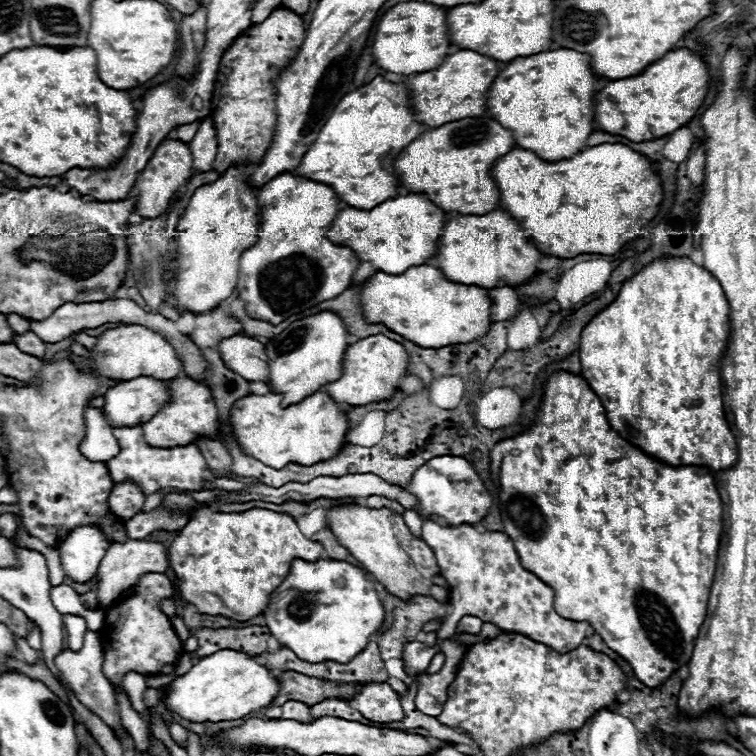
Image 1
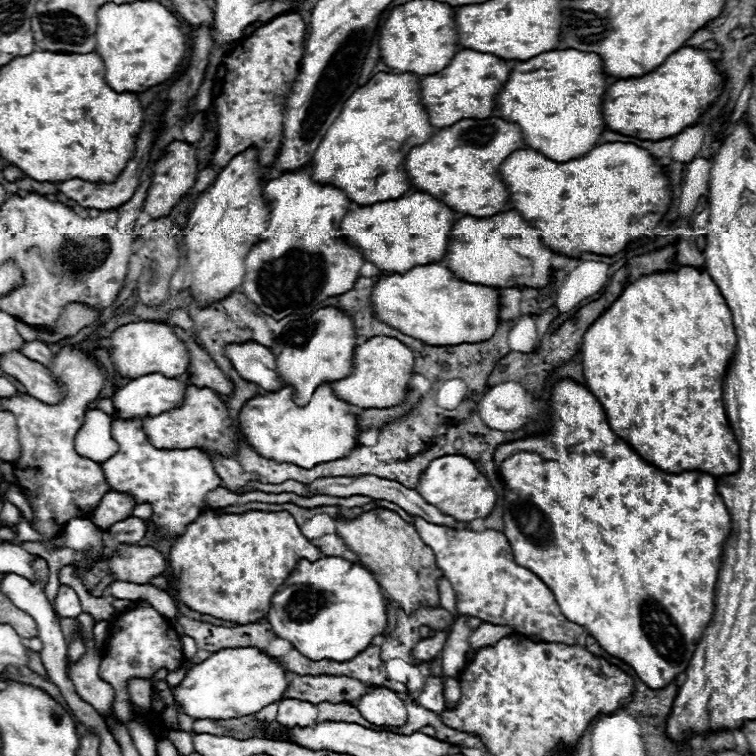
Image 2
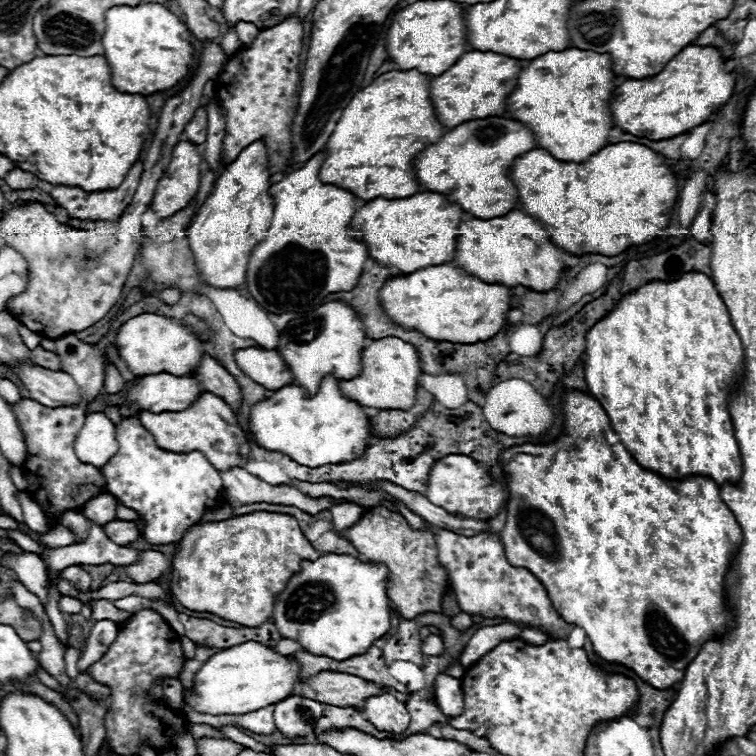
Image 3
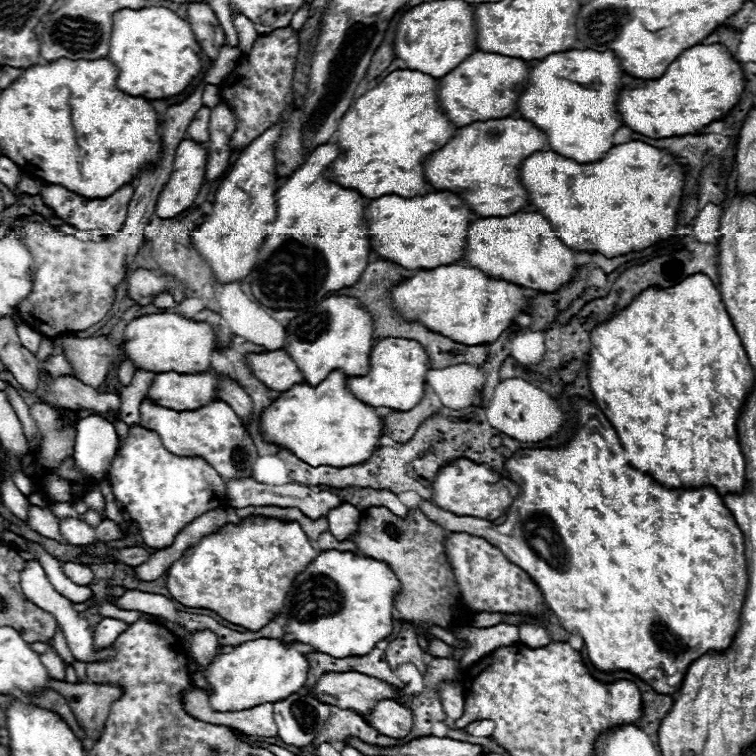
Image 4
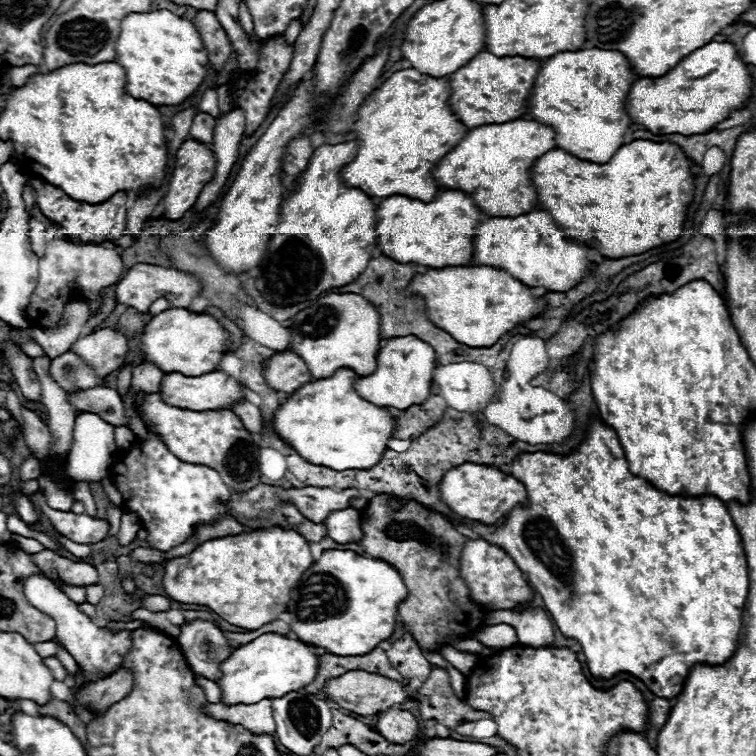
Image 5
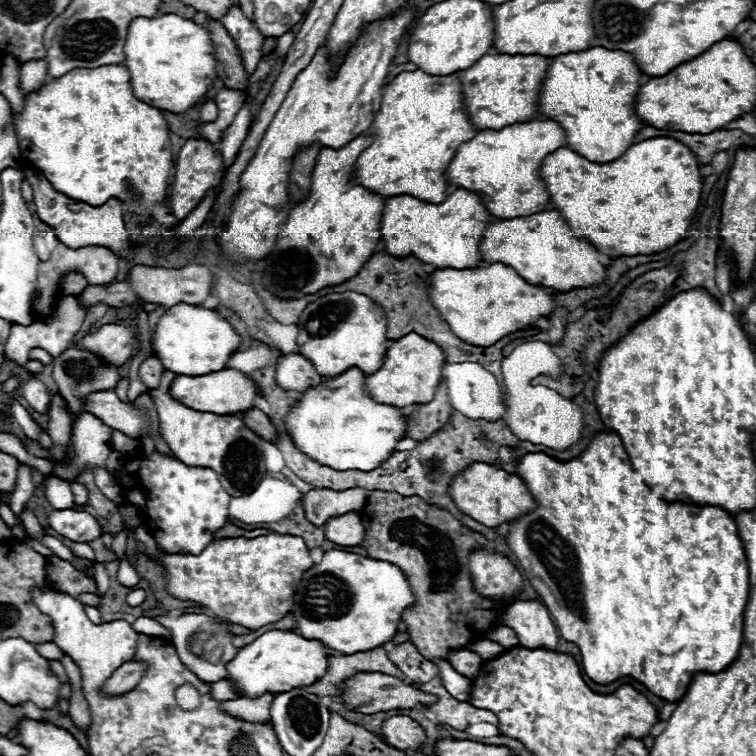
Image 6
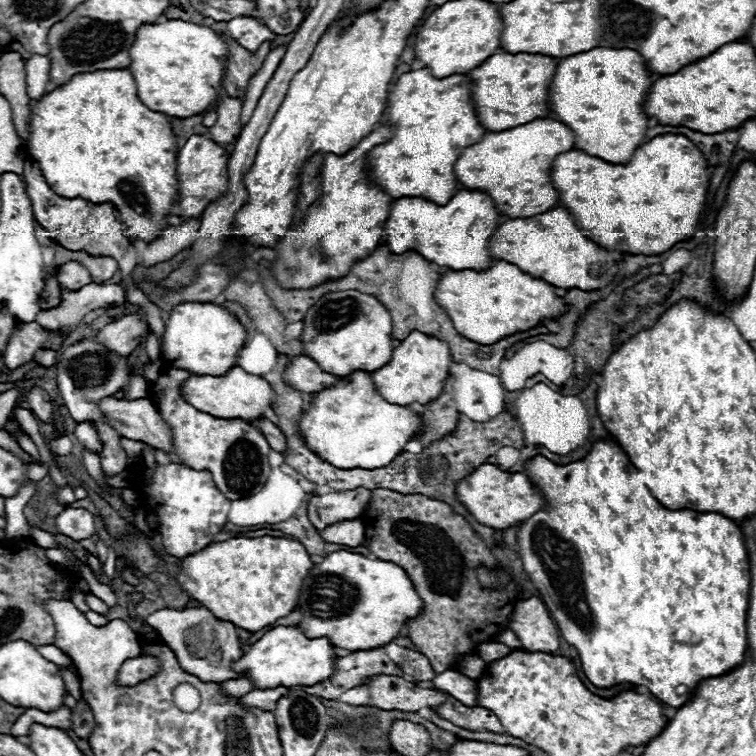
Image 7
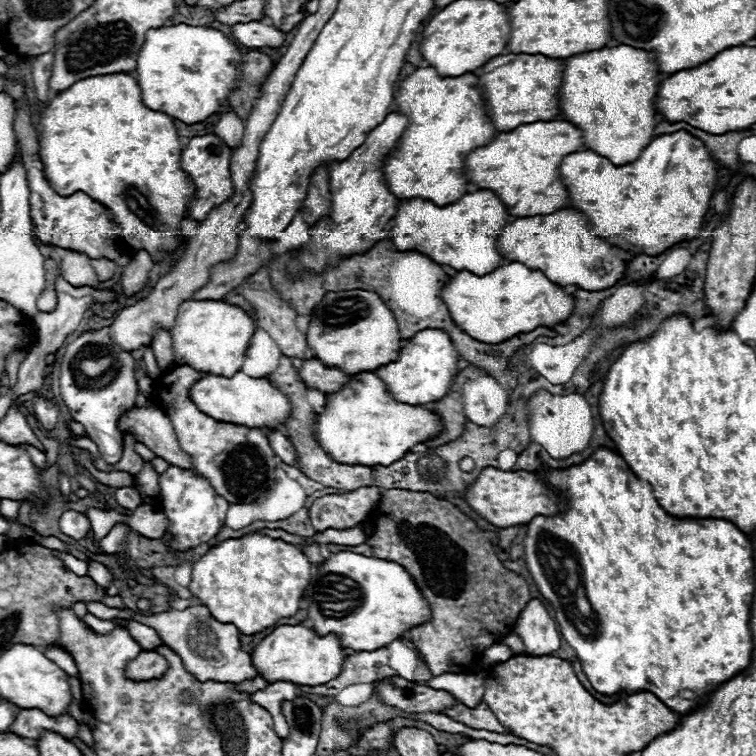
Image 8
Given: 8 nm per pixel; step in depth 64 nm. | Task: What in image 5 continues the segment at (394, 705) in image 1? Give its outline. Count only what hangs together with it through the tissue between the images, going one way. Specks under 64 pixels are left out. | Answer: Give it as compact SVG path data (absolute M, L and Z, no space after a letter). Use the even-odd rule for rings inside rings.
M388 708L380 714L376 730L392 744L406 744L406 742L412 742L418 736L420 724L406 710Z

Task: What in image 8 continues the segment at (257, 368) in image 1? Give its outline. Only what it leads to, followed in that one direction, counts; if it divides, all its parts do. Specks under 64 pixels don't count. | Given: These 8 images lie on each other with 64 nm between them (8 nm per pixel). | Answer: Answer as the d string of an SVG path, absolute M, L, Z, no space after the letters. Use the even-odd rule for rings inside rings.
M310 358L302 362L300 378L306 386L318 386L318 390L338 392L352 380L352 374L346 374L338 368L330 368L322 364L318 358Z

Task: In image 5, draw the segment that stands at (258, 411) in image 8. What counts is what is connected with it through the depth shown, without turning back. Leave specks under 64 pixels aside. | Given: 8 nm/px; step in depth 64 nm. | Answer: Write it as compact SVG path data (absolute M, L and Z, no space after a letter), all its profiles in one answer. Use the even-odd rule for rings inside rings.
M220 370L202 374L202 376L184 376L184 374L178 374L178 372L166 374L164 380L162 380L162 386L160 386L160 392L162 392L162 398L166 402L170 402L172 406L188 408L188 410L196 410L196 412L224 410L224 408L232 408L240 400L246 400L244 384L238 382L236 378L232 378L230 374L220 372Z

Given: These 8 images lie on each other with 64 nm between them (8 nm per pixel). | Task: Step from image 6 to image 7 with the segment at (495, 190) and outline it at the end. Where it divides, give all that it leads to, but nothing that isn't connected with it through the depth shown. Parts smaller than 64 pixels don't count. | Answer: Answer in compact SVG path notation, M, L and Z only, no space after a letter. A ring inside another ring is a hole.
M534 120L512 130L488 132L480 142L468 146L454 164L456 178L468 190L490 194L498 210L510 218L530 218L560 206L560 194L552 184L550 168L558 154L574 148L574 132L556 120Z

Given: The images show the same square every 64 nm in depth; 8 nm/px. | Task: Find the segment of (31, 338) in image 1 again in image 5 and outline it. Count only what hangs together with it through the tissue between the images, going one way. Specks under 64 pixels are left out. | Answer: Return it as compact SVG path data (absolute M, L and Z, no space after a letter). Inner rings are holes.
M72 350L50 360L50 376L66 392L76 390L76 388L80 388L80 390L96 388L96 386L102 386L104 380L106 380L106 378L98 378L94 368L90 368Z

